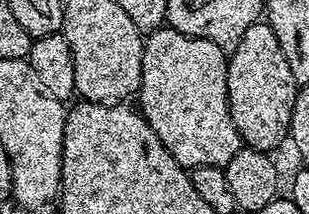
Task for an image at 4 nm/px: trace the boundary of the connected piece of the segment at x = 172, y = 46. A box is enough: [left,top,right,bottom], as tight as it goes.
[137,28,241,169]

